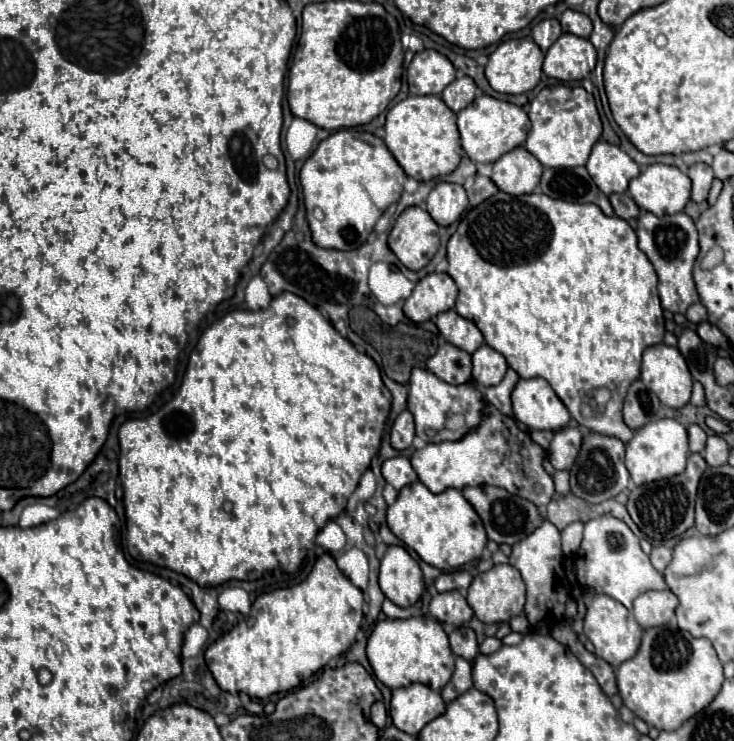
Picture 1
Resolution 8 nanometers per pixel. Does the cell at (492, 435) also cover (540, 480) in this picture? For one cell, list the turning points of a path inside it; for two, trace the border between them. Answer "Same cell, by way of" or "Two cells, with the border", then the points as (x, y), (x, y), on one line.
Same cell, by way of (516, 458)

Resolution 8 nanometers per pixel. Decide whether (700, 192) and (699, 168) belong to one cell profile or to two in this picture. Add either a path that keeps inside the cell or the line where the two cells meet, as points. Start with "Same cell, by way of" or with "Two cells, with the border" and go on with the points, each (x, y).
Same cell, by way of (698, 180)

